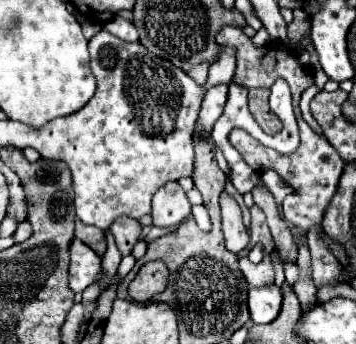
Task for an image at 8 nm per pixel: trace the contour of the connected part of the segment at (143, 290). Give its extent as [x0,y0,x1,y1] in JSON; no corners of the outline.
[129,262,169,302]

